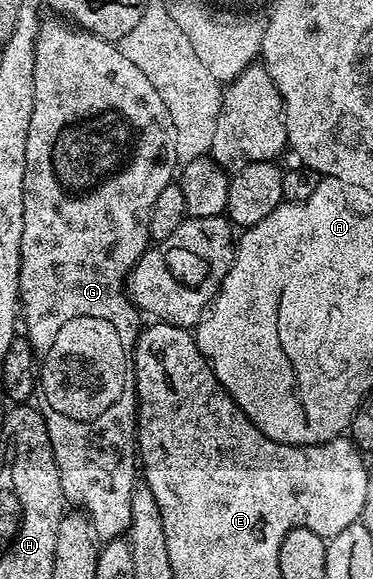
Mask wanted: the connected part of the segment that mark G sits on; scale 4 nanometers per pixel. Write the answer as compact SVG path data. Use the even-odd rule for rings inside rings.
M51 18L55 20L44 19L39 25L37 34L37 63L33 65L33 118L29 118L29 138L25 142L25 182L23 183L23 225L21 226L21 248L19 250L19 303L21 305L21 324L27 327L25 338L31 344L31 351L35 354L37 361L37 388L41 393L43 391L42 414L47 423L49 430L49 442L53 446L53 458L57 462L57 470L61 474L61 490L63 491L64 501L76 509L82 510L87 519L91 521L91 530L95 533L100 541L106 542L118 540L130 529L131 526L131 499L133 490L137 483L137 397L135 394L135 344L139 340L141 331L141 313L138 308L131 302L130 296L125 291L125 281L130 274L131 268L136 262L144 256L152 243L149 234L149 213L153 211L153 202L157 199L161 190L172 183L177 176L177 165L180 158L177 154L177 130L174 129L173 121L169 116L169 110L165 108L164 102L153 88L153 84L137 70L132 62L129 62L124 55L119 54L116 45L109 40L102 40L100 36L95 36L92 32L86 32L84 28L76 26L63 18Z

